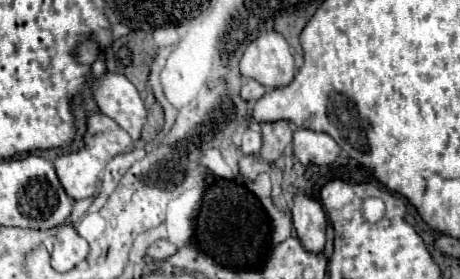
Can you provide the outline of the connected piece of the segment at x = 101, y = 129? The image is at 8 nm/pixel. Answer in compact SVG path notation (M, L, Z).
M90 115L88 117L88 133L84 137L84 149L56 157L54 167L56 167L58 179L60 179L62 187L66 189L66 193L78 201L78 199L86 199L86 197L94 195L98 175L114 155L120 155L120 153L126 153L132 149L134 149L134 141L114 119L110 119L106 115Z

